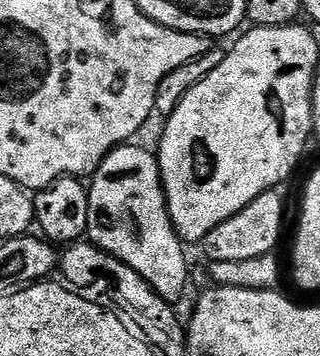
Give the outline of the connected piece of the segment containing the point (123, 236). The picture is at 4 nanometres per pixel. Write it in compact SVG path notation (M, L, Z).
M128 143L114 149L90 178L86 236L90 244L133 267L133 271L148 281L161 299L177 305L189 283L186 248L167 210L158 156L135 144Z

